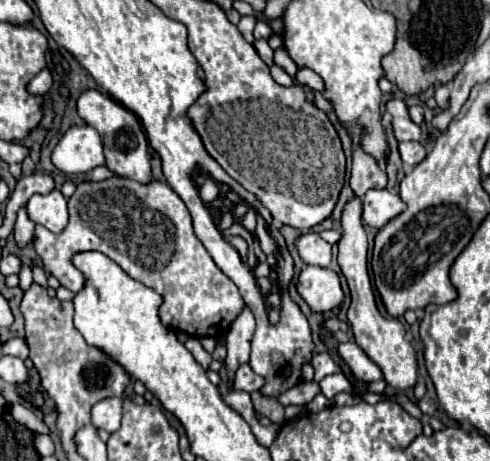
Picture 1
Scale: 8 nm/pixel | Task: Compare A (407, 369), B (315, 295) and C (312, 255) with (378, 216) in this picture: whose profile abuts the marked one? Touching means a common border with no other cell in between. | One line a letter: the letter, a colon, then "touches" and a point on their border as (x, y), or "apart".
A: touches (362, 211)
B: apart
C: apart

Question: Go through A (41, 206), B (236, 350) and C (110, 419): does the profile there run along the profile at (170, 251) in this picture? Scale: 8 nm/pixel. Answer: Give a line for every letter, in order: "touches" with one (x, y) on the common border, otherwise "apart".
A: touches (65, 225)
B: touches (233, 319)
C: apart

